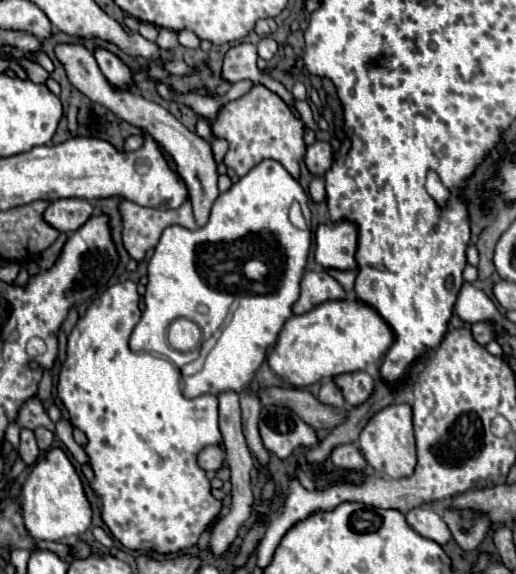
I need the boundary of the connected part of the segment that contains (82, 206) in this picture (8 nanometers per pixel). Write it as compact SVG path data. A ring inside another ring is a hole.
M57 199L47 205L43 219L61 233L73 233L91 215L93 207L85 199Z

